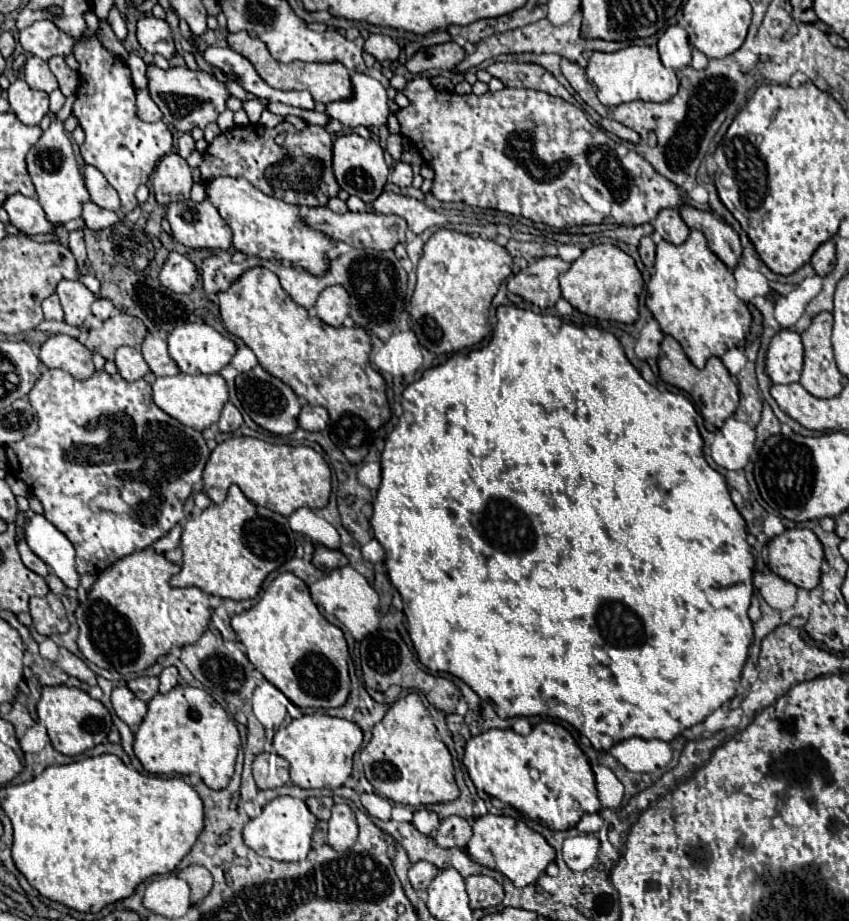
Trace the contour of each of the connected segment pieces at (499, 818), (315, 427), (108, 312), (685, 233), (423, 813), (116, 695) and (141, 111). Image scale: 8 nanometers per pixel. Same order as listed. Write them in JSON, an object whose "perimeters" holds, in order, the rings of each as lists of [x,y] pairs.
{"perimeters":[[[[491,813],[475,819],[473,837],[467,843],[467,851],[471,859],[477,859],[477,863],[507,875],[517,887],[535,883],[545,873],[547,865],[555,861],[555,849],[545,841],[541,833],[527,827],[527,823],[521,819]]],[[[303,405],[301,413],[299,413],[299,427],[303,427],[305,431],[321,431],[327,427],[329,415],[323,407],[315,407],[315,405]]],[[[99,297],[93,305],[91,305],[91,311],[97,319],[109,319],[113,313],[115,313],[115,305],[111,303],[111,299],[105,299],[105,297]]],[[[665,209],[657,215],[657,219],[653,221],[655,231],[669,243],[673,245],[681,245],[687,237],[689,237],[689,227],[681,221],[679,211],[675,209]]],[[[423,807],[417,809],[415,815],[413,815],[413,825],[415,825],[421,833],[425,833],[425,835],[433,835],[433,833],[437,831],[439,823],[441,823],[439,815],[433,813],[433,811],[427,811],[427,809],[423,809]]],[[[119,685],[113,689],[111,703],[119,719],[125,721],[129,727],[137,727],[147,713],[147,703],[137,699],[125,685]]],[[[137,89],[137,117],[145,123],[153,123],[163,117],[159,107],[149,99],[149,93],[145,89]]]]}

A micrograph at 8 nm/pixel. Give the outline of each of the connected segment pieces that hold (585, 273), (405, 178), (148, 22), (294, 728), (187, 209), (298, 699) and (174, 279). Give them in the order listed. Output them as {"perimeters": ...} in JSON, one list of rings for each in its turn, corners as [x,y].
{"perimeters":[[[[613,243],[593,245],[583,251],[583,255],[571,263],[569,271],[561,275],[563,297],[581,313],[591,315],[601,321],[635,323],[639,293],[643,291],[643,277],[631,255],[615,247]]],[[[397,163],[393,173],[391,173],[391,181],[397,185],[397,187],[409,187],[411,185],[411,179],[413,179],[413,171],[411,171],[411,165],[407,163]]],[[[147,15],[141,17],[137,21],[137,39],[141,47],[147,49],[149,53],[161,53],[167,59],[175,53],[173,37],[171,37],[171,31],[165,19],[147,17]]],[[[311,713],[293,719],[285,729],[279,729],[273,737],[273,749],[289,761],[291,783],[303,789],[335,789],[351,775],[353,755],[361,747],[361,741],[363,733],[355,723],[323,713]]],[[[191,199],[171,203],[167,219],[175,239],[193,249],[229,249],[233,231],[209,201],[193,203]]],[[[281,573],[257,605],[231,619],[231,627],[245,645],[249,661],[297,707],[339,707],[345,703],[351,681],[347,671],[347,643],[343,631],[329,623],[297,575]]],[[[171,251],[159,271],[159,281],[173,293],[191,293],[193,285],[197,283],[197,275],[195,265],[185,255]]]]}

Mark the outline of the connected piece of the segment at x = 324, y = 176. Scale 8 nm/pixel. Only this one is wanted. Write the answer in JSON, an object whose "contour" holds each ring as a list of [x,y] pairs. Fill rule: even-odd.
{"contour":[[[281,123],[275,129],[261,129],[253,125],[233,127],[209,143],[199,169],[203,179],[219,175],[245,177],[265,195],[283,199],[289,205],[321,207],[339,191],[331,169],[331,141],[331,135],[319,125],[307,125],[305,131],[293,129],[289,123]],[[281,133],[283,145],[277,145],[275,137]],[[289,149],[293,149],[293,153],[289,153]]]}

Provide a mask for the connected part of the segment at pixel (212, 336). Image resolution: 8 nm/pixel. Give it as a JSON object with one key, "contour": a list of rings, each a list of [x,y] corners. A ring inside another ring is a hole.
{"contour":[[[185,323],[181,327],[175,327],[167,337],[167,345],[169,345],[169,357],[175,361],[179,371],[187,375],[219,373],[231,361],[233,353],[237,351],[231,339],[223,337],[207,323]]]}

